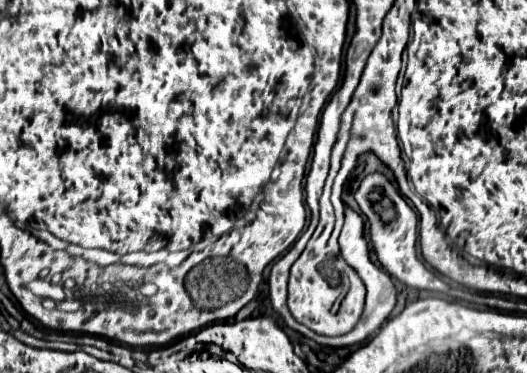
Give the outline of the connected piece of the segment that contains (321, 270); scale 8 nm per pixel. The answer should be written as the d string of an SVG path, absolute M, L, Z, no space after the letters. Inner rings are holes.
M316 241L304 249L296 265L290 269L288 309L298 323L320 335L346 335L352 331L356 321L360 321L360 313L364 311L364 297L366 287L360 275L348 267L344 259L340 267L340 253L334 253L334 257L320 257L320 247ZM330 279L336 279L336 283Z

